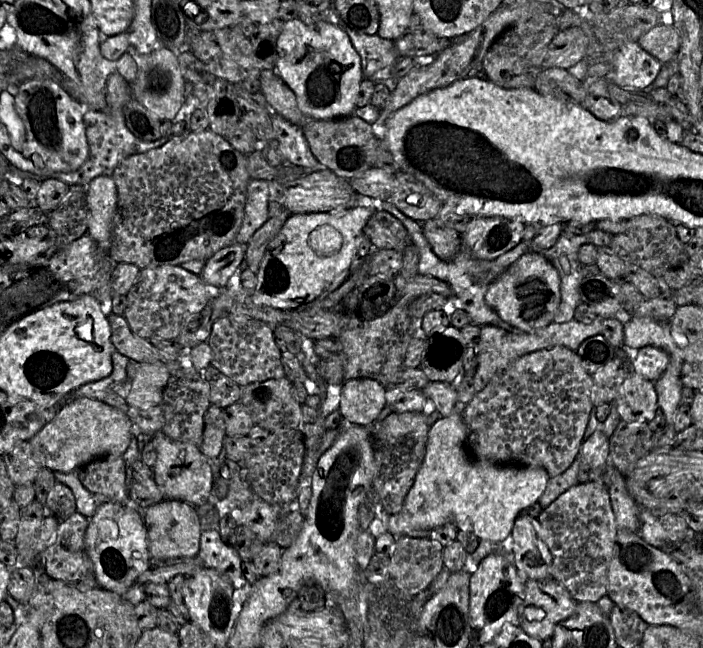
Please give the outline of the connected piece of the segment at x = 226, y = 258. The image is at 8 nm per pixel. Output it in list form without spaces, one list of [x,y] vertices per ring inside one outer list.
[[[233,243],[204,262],[201,279],[213,290],[224,288],[245,259],[246,244]]]

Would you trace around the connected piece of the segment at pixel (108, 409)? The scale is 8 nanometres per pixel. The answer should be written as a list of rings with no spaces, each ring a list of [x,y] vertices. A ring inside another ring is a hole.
[[[78,398],[66,404],[29,443],[41,467],[51,471],[77,472],[97,458],[123,457],[133,431],[127,414],[97,399]]]

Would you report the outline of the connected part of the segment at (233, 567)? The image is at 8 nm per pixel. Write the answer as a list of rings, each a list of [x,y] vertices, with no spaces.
[[[217,530],[202,531],[197,556],[202,559],[205,567],[225,575],[234,589],[241,589],[248,584],[243,575],[241,557],[235,549],[222,541]]]

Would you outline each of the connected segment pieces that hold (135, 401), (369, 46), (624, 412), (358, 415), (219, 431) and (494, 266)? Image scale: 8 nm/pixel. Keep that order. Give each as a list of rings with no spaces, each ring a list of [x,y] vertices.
[[[131,361],[128,363],[127,375],[131,381],[125,398],[129,408],[148,410],[160,405],[163,390],[170,378],[166,365]]]
[[[339,17],[338,26],[347,32],[361,58],[363,79],[384,83],[392,92],[392,86],[396,82],[392,78],[392,70],[397,60],[394,41],[384,39],[378,33],[368,35],[347,28]]]
[[[635,371],[623,380],[614,401],[621,420],[649,423],[658,410],[658,397],[654,382]]]
[[[355,378],[343,383],[339,410],[347,423],[372,428],[372,424],[385,406],[385,387],[378,381]]]
[[[210,403],[204,417],[203,440],[199,446],[200,452],[209,461],[217,459],[224,448],[225,438],[224,411]]]
[[[374,200],[374,211],[378,210],[388,211],[400,220],[408,231],[410,242],[418,249],[418,274],[431,276],[446,282],[453,291],[457,305],[468,313],[472,323],[481,327],[493,325],[505,330],[513,329],[508,323],[502,321],[497,313],[485,302],[485,293],[492,281],[518,260],[522,254],[531,251],[530,246],[526,242],[521,241],[511,252],[501,255],[495,260],[479,260],[474,258],[467,250],[462,249],[453,259],[445,261],[438,258],[432,251],[430,244],[423,234],[422,223],[404,215],[388,201]]]

